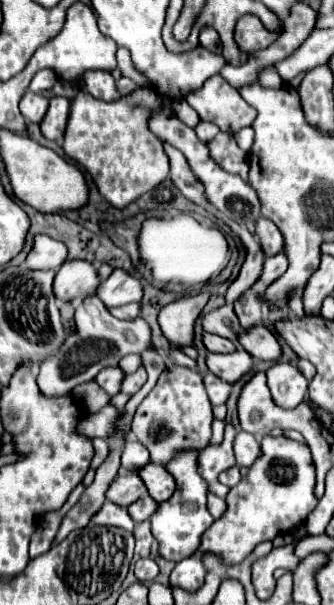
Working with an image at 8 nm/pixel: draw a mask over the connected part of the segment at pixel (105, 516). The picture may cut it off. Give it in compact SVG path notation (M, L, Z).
M106 501L104 507L100 509L100 513L96 513L96 517L92 521L100 523L100 525L114 525L114 527L120 527L120 529L126 529L126 531L134 531L134 521L128 515L128 511L124 507L120 509L112 501Z

